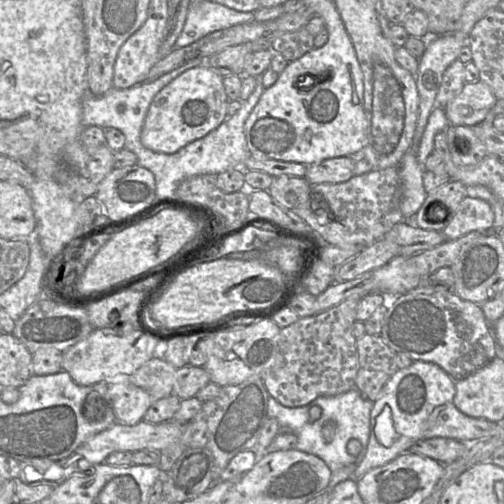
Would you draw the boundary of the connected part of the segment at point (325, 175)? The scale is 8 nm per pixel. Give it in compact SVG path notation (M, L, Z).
M350 156L326 159L319 163L306 165L305 178L311 185L346 182L354 176L355 164L355 160Z

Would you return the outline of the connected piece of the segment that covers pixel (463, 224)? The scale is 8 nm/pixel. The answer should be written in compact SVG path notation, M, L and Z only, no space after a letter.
M465 196L453 219L442 232L446 240L455 240L472 231L489 230L493 227L494 217L489 203Z

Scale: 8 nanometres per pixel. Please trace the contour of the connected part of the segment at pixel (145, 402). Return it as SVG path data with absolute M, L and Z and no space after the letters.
M153 357L130 376L109 384L108 391L117 422L135 425L143 420L146 411L154 402L173 393L175 372L176 368L163 357Z

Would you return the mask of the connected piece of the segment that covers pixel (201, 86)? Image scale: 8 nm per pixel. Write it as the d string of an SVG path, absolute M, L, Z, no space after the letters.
M203 63L184 71L161 89L150 104L144 121L141 132L143 146L154 152L172 154L216 129L228 118L230 99L223 79Z

